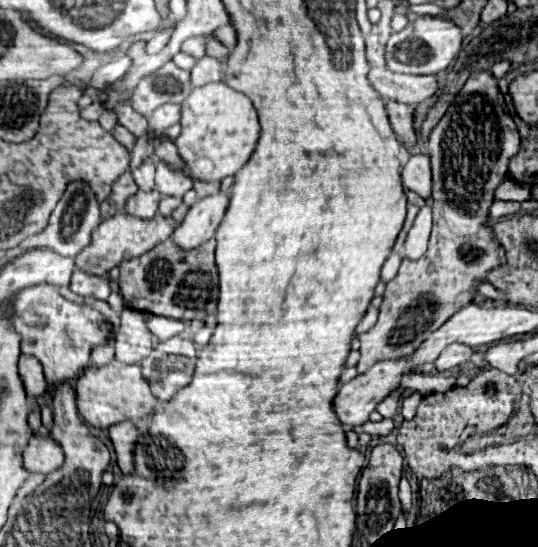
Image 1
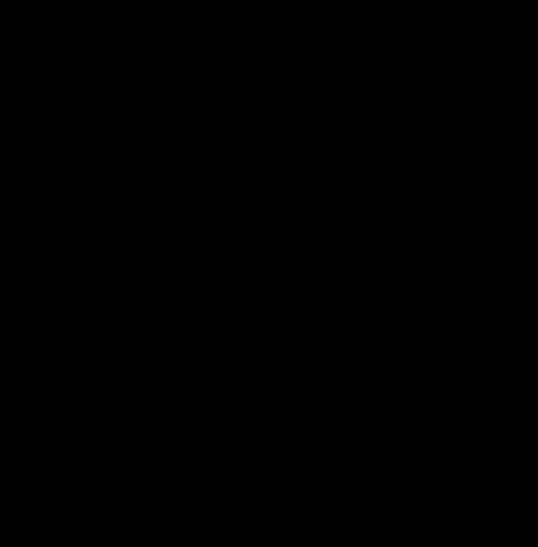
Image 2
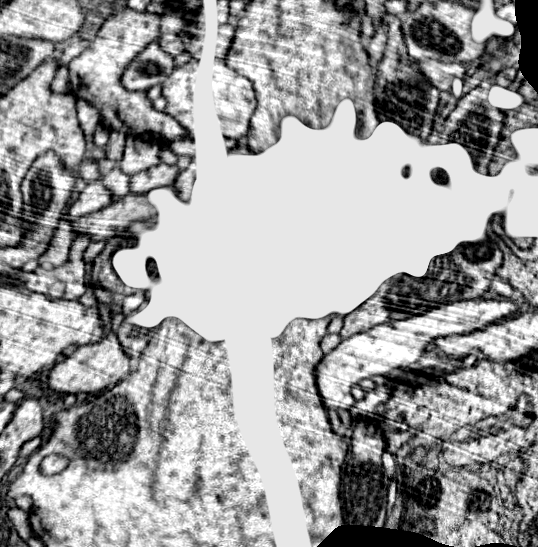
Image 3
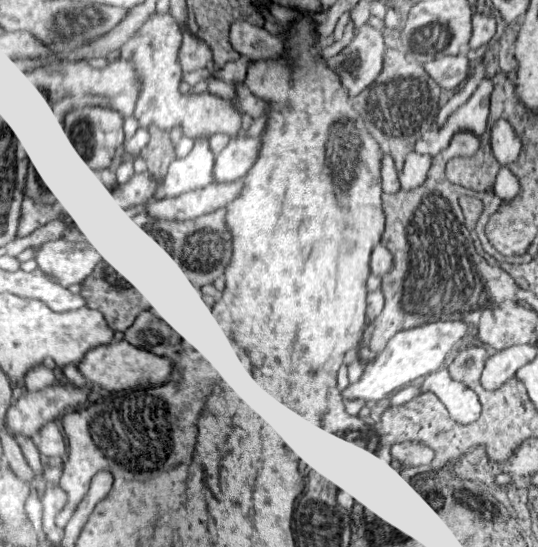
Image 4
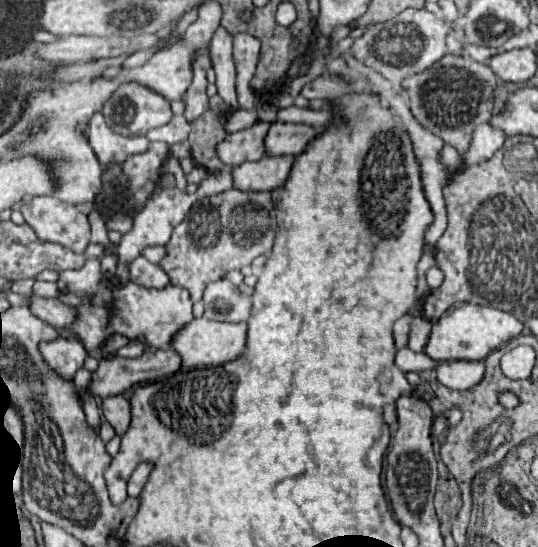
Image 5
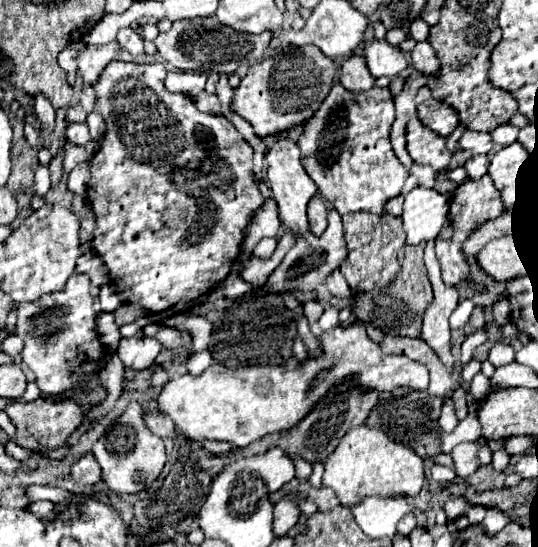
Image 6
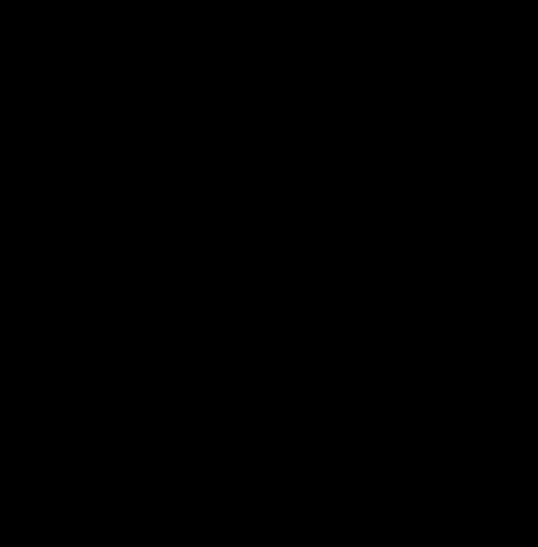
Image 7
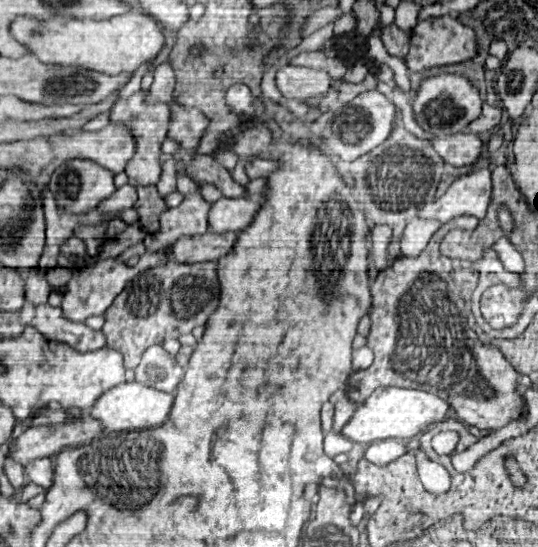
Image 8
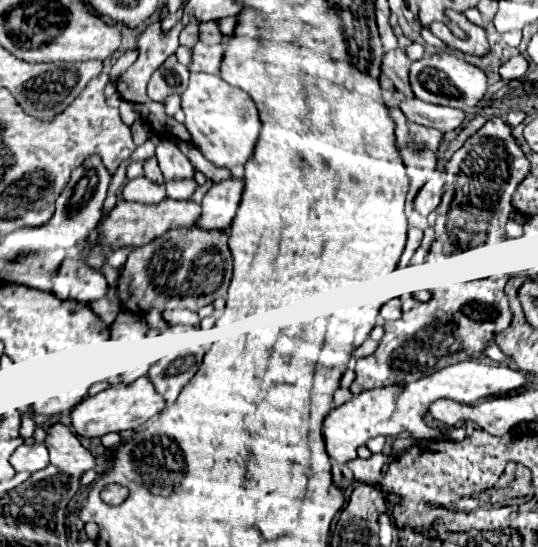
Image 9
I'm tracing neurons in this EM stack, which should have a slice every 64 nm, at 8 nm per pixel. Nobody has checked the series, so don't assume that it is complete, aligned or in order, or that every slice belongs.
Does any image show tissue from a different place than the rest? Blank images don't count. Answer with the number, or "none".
6

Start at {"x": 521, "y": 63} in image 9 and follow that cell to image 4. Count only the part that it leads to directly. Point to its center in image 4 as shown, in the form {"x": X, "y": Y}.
{"x": 484, "y": 26}

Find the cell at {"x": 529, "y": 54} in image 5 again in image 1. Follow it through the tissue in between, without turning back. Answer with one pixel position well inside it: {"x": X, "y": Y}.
{"x": 413, "y": 89}

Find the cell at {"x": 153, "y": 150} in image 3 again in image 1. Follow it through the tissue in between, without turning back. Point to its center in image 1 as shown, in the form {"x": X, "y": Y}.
{"x": 168, "y": 182}

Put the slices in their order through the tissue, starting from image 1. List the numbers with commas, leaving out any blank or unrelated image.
1, 9, 3, 4, 8, 5

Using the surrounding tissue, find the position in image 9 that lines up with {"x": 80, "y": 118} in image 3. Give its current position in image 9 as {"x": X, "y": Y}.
{"x": 125, "y": 120}

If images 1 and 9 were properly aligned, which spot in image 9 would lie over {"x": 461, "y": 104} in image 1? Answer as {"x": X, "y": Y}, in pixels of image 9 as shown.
{"x": 476, "y": 139}

